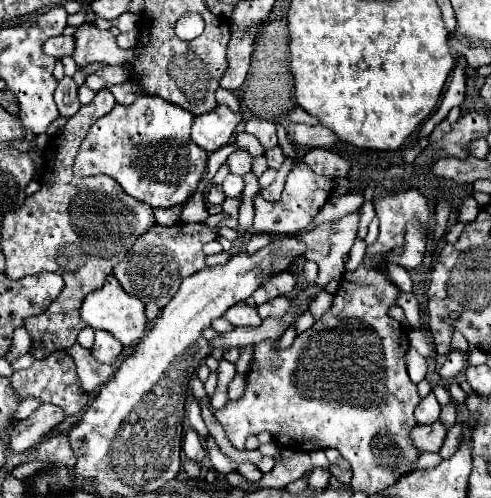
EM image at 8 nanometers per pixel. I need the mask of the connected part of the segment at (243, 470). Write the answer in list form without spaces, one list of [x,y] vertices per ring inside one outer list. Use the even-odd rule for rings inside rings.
[[[238,464],[236,472],[242,474],[242,476],[244,476],[246,480],[250,480],[250,482],[256,482],[256,480],[262,476],[262,472],[258,470],[256,464]]]

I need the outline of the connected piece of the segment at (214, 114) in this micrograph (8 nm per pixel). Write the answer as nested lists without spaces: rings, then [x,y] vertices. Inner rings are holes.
[[[218,106],[212,112],[194,118],[192,140],[204,152],[212,154],[232,142],[234,130],[240,120],[242,120],[240,112],[232,112],[228,106]]]

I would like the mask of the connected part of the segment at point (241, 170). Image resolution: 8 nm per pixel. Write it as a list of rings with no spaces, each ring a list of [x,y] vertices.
[[[234,152],[228,160],[226,160],[226,164],[230,169],[230,173],[237,176],[244,176],[248,172],[251,171],[252,168],[252,158],[248,152]]]

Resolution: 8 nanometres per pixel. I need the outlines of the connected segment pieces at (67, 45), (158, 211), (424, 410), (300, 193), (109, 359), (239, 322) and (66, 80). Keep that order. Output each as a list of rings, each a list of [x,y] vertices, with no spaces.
[[[54,36],[54,38],[48,38],[44,42],[44,52],[54,56],[54,58],[64,58],[64,56],[70,56],[74,52],[74,38],[72,36]]]
[[[172,206],[172,208],[154,208],[154,214],[156,214],[156,224],[160,224],[160,226],[172,226],[172,224],[180,222],[182,206]]]
[[[430,392],[426,398],[420,400],[420,404],[416,406],[416,422],[418,424],[434,424],[440,416],[440,404],[436,400],[436,396]]]
[[[298,164],[286,178],[286,190],[282,192],[280,200],[270,202],[270,204],[256,204],[256,196],[253,199],[254,219],[253,229],[256,232],[266,232],[272,236],[290,236],[298,234],[308,228],[308,222],[316,216],[316,212],[328,202],[332,190],[334,190],[334,180],[328,176],[318,176],[308,164]]]
[[[96,332],[96,340],[94,340],[90,354],[94,356],[96,362],[114,364],[116,356],[120,356],[122,350],[124,350],[124,346],[120,342],[116,342],[114,336],[110,336],[108,332]]]
[[[236,304],[232,306],[224,318],[234,324],[234,326],[260,326],[262,324],[262,318],[258,316],[256,308],[254,306],[246,306],[246,304]]]
[[[64,76],[64,78],[58,82],[58,88],[56,88],[56,92],[54,92],[54,100],[56,100],[56,106],[58,106],[60,116],[70,118],[72,114],[78,112],[80,102],[78,102],[76,90],[78,90],[78,86],[76,86],[76,82],[74,82],[70,76]]]

